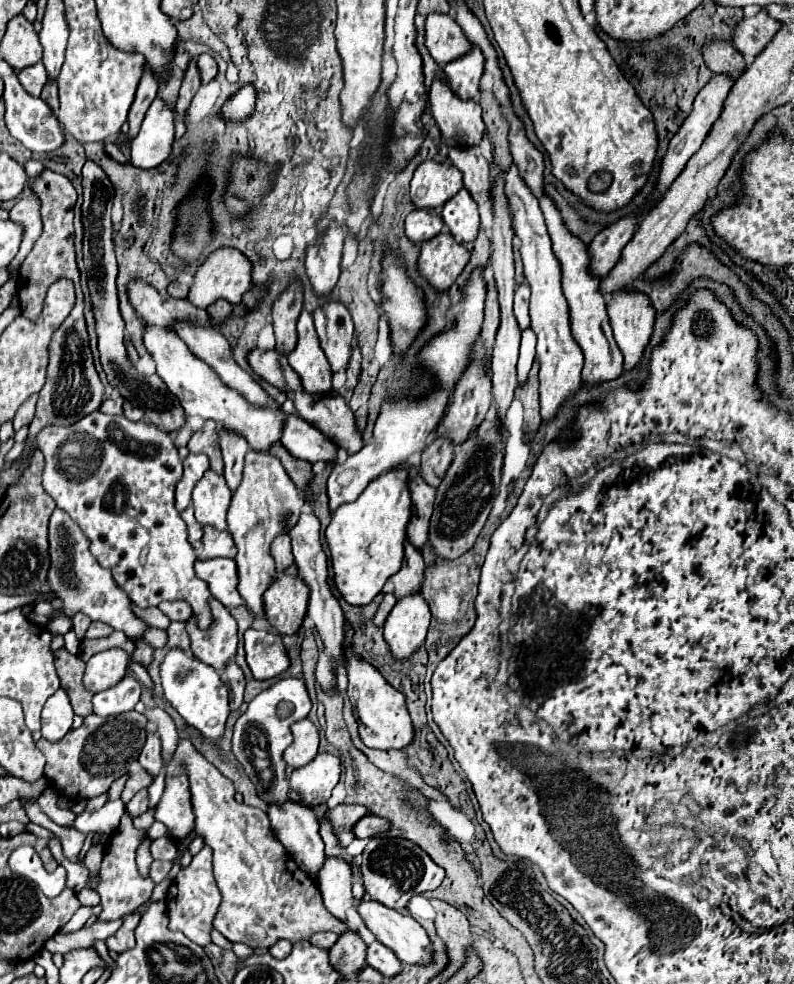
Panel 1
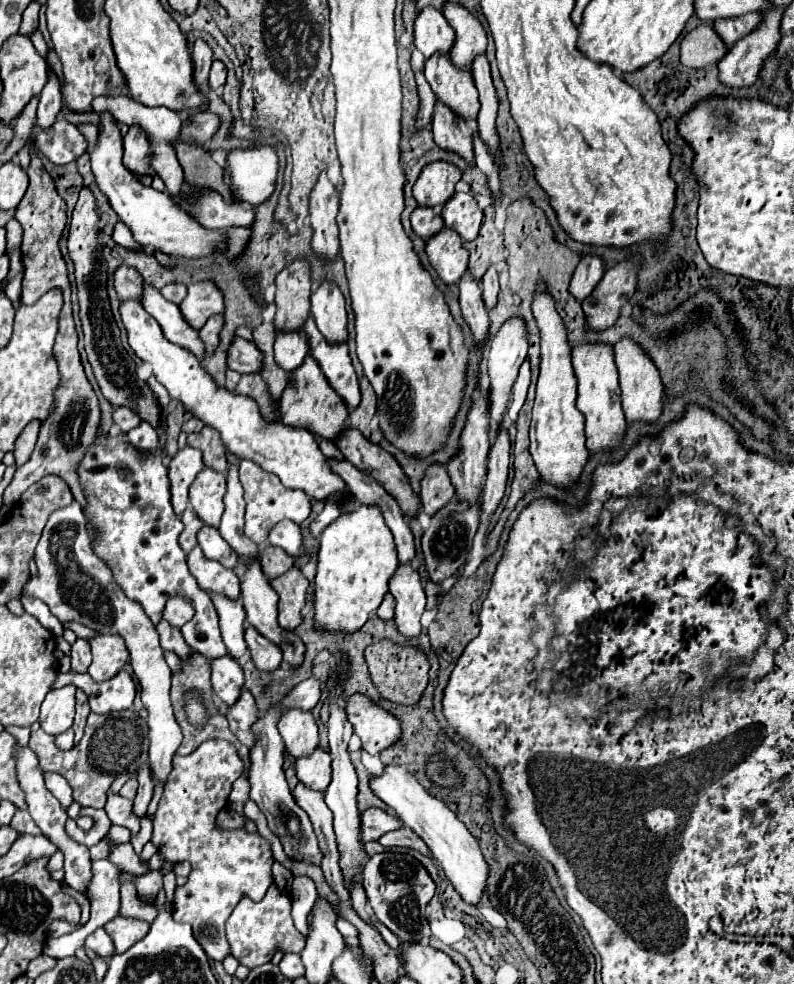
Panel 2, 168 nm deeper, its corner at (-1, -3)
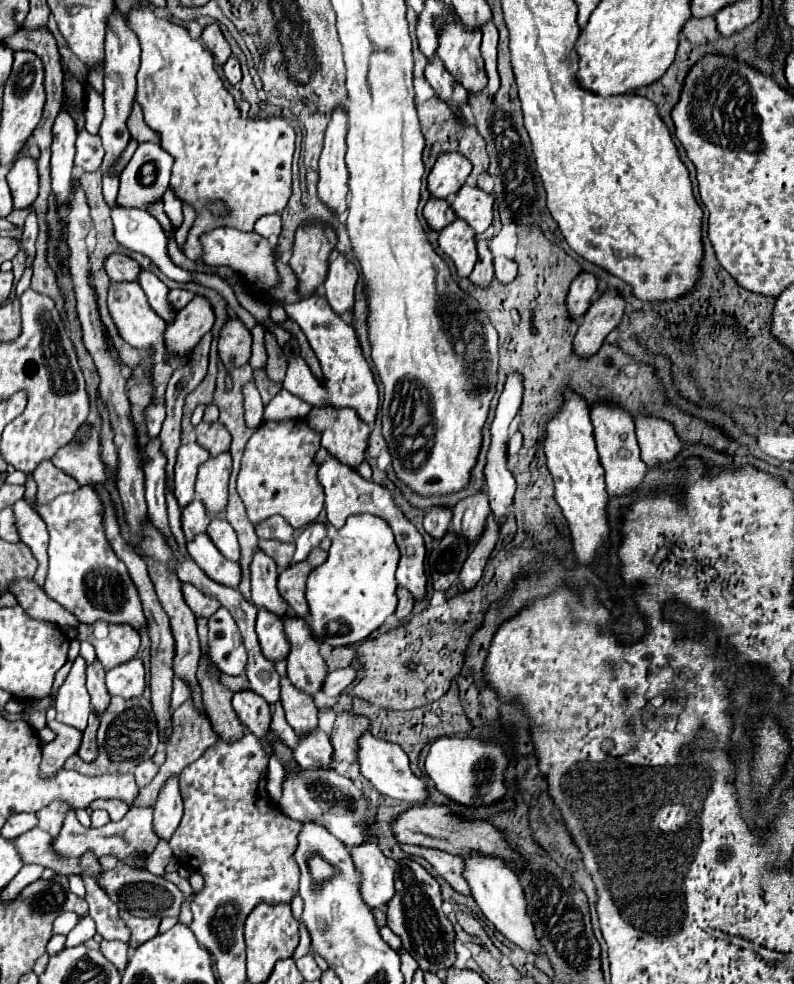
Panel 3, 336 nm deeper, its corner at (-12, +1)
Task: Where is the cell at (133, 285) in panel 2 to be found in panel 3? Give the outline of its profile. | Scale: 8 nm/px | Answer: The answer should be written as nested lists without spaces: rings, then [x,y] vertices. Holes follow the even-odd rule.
[[[109,254],[105,258],[105,270],[107,270],[111,282],[125,282],[125,280],[135,282],[141,272],[139,264],[125,254]]]

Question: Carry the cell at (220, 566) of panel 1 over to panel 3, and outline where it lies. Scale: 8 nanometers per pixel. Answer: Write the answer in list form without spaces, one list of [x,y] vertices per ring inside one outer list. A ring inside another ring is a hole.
[[[199,534],[191,542],[187,542],[187,552],[211,580],[215,580],[223,586],[237,588],[237,584],[241,580],[239,564],[227,560],[215,548],[215,544],[211,542],[211,538],[207,534]]]

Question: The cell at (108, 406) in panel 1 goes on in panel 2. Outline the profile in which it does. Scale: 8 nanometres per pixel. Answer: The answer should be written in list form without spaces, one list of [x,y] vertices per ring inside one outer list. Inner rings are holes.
[[[118,406],[112,414],[114,418],[114,424],[122,430],[122,432],[128,432],[132,430],[136,424],[140,424],[140,416],[136,416],[136,412],[132,412],[130,408],[124,408],[124,406]]]

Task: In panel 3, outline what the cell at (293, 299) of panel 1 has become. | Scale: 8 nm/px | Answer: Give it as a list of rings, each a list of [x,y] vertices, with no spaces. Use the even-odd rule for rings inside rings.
[[[305,224],[295,232],[293,256],[289,266],[299,278],[299,292],[313,294],[325,280],[329,254],[337,244],[337,234],[331,226]]]

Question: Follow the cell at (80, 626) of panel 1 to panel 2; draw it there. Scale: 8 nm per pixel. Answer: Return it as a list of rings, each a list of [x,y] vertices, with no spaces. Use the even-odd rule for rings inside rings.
[[[76,638],[76,642],[72,644],[70,658],[72,658],[72,670],[76,670],[76,672],[86,672],[86,670],[88,670],[88,664],[92,662],[88,640]]]

